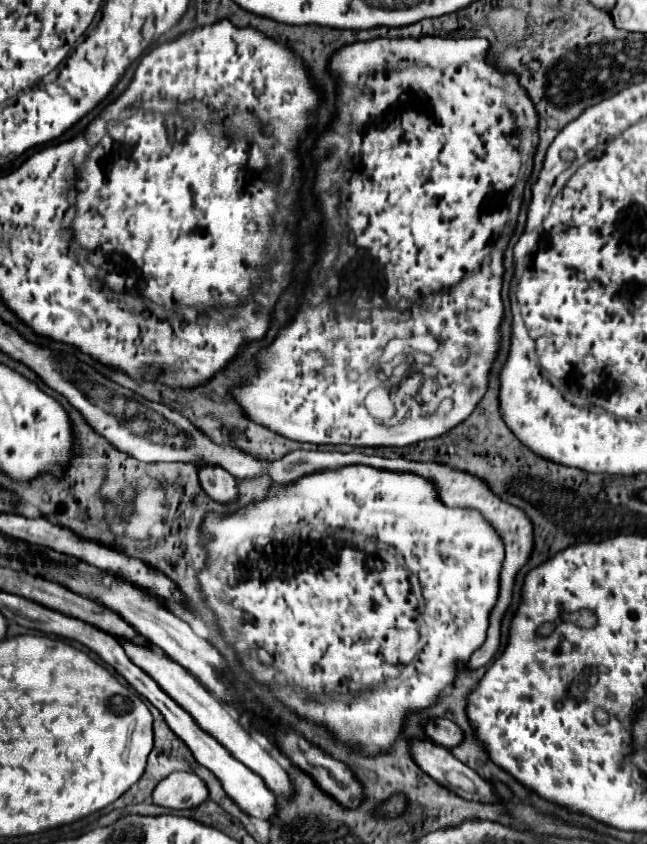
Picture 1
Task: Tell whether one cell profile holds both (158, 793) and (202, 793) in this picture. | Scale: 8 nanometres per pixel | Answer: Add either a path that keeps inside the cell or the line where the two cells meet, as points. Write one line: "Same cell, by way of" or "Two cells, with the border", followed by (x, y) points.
Same cell, by way of (167, 791)

